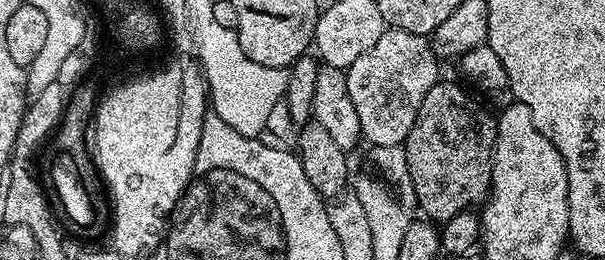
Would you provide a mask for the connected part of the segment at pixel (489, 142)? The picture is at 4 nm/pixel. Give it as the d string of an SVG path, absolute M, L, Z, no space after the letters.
M437 80L434 87L427 91L414 126L404 141L407 173L411 179L411 192L415 195L423 213L429 220L443 223L464 208L473 208L483 204L491 192L493 171L493 147L496 142L495 114L480 102L465 86Z

